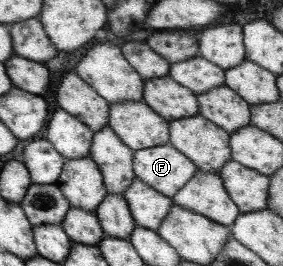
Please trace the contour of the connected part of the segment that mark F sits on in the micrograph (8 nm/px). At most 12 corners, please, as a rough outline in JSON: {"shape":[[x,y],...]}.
{"shape":[[167,143],[133,152],[141,183],[172,198],[197,168]]}

